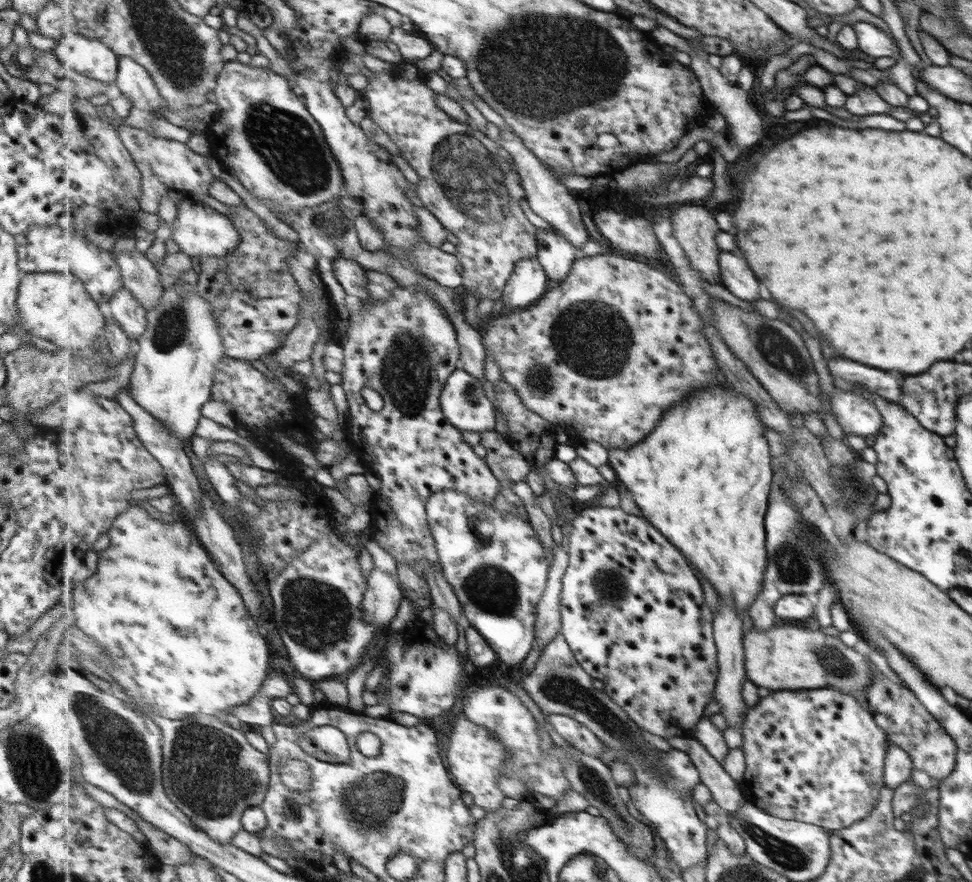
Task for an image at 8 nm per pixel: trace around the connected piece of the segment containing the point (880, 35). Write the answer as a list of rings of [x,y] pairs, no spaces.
[[[857,21],[851,25],[856,36],[856,48],[859,49],[859,51],[875,59],[881,58],[881,56],[889,56],[889,58],[893,58],[895,62],[899,60],[900,52],[896,42],[889,39],[883,31],[863,21]]]

